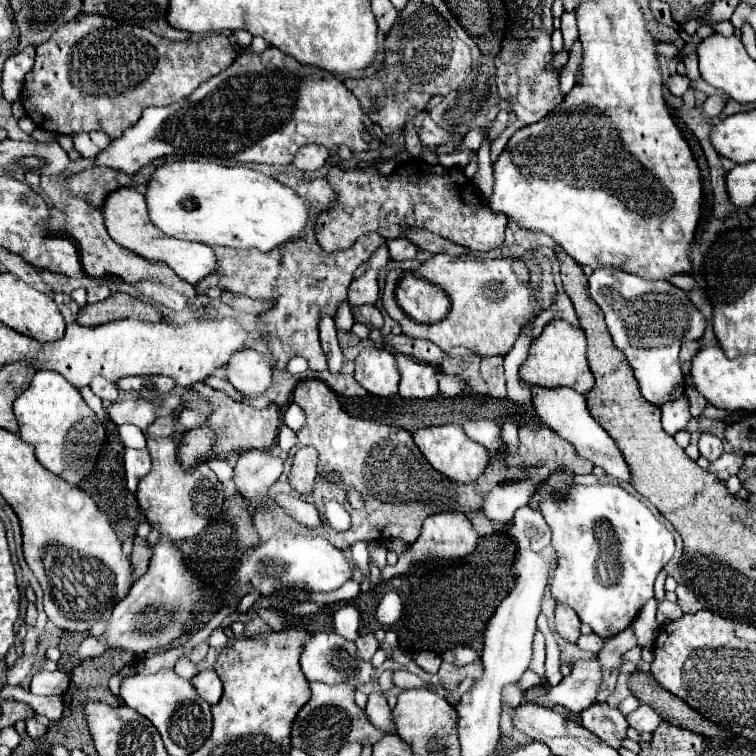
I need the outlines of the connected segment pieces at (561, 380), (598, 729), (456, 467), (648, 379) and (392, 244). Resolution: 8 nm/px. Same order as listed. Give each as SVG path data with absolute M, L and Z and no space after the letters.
M551 320L539 338L529 348L527 360L521 364L519 374L527 384L543 386L543 388L557 388L557 386L569 386L581 394L587 394L593 388L593 374L589 370L587 358L585 358L585 332L577 326L571 326L563 320Z
M595 702L587 710L583 710L581 722L589 732L617 750L621 748L621 742L625 740L625 732L629 728L625 716L617 708L611 708L607 702Z
M451 424L451 426L431 426L431 428L421 428L413 434L415 438L415 444L419 446L421 454L427 458L427 462L437 470L441 472L443 476L447 476L451 482L459 482L459 484L465 484L465 482L473 482L477 480L487 464L489 464L489 456L487 456L487 450L483 446L479 446L477 442L469 440L463 432L461 426L457 424Z
M599 268L591 274L589 276L589 294L595 300L595 304L603 310L607 330L609 330L615 346L629 360L643 398L655 406L663 406L665 402L679 398L685 392L683 374L681 374L679 358L677 358L679 348L687 340L699 340L707 326L703 314L695 308L695 304L689 300L689 296L667 280L643 280L635 274L627 274L627 272L615 270L615 268Z
M407 238L387 240L387 248L389 248L391 260L411 260L417 254L417 246L413 242L409 242Z

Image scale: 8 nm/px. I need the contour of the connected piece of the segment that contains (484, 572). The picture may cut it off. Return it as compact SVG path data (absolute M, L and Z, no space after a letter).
M497 532L491 536L483 536L479 546L465 558L457 560L425 560L425 566L415 564L407 574L395 576L387 582L387 592L395 590L403 598L403 614L397 624L391 628L399 636L399 648L413 654L419 650L431 650L443 654L453 646L469 646L473 650L483 648L483 630L489 618L495 614L501 600L515 588L515 576L511 574L511 566L515 560L515 542L509 534Z

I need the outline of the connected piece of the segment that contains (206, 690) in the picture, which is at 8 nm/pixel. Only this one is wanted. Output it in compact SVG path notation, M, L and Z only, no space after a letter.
M211 670L211 672L199 672L191 678L191 684L195 686L197 694L201 698L205 698L209 704L217 704L221 694L223 694L223 686L221 686L221 680L219 676Z

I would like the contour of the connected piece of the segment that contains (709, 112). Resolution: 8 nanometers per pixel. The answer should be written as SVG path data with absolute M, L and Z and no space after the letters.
M709 96L707 100L705 100L705 104L703 104L703 112L705 112L705 118L715 118L721 110L723 110L723 106L725 106L725 102L727 102L727 98L723 98L723 96Z

